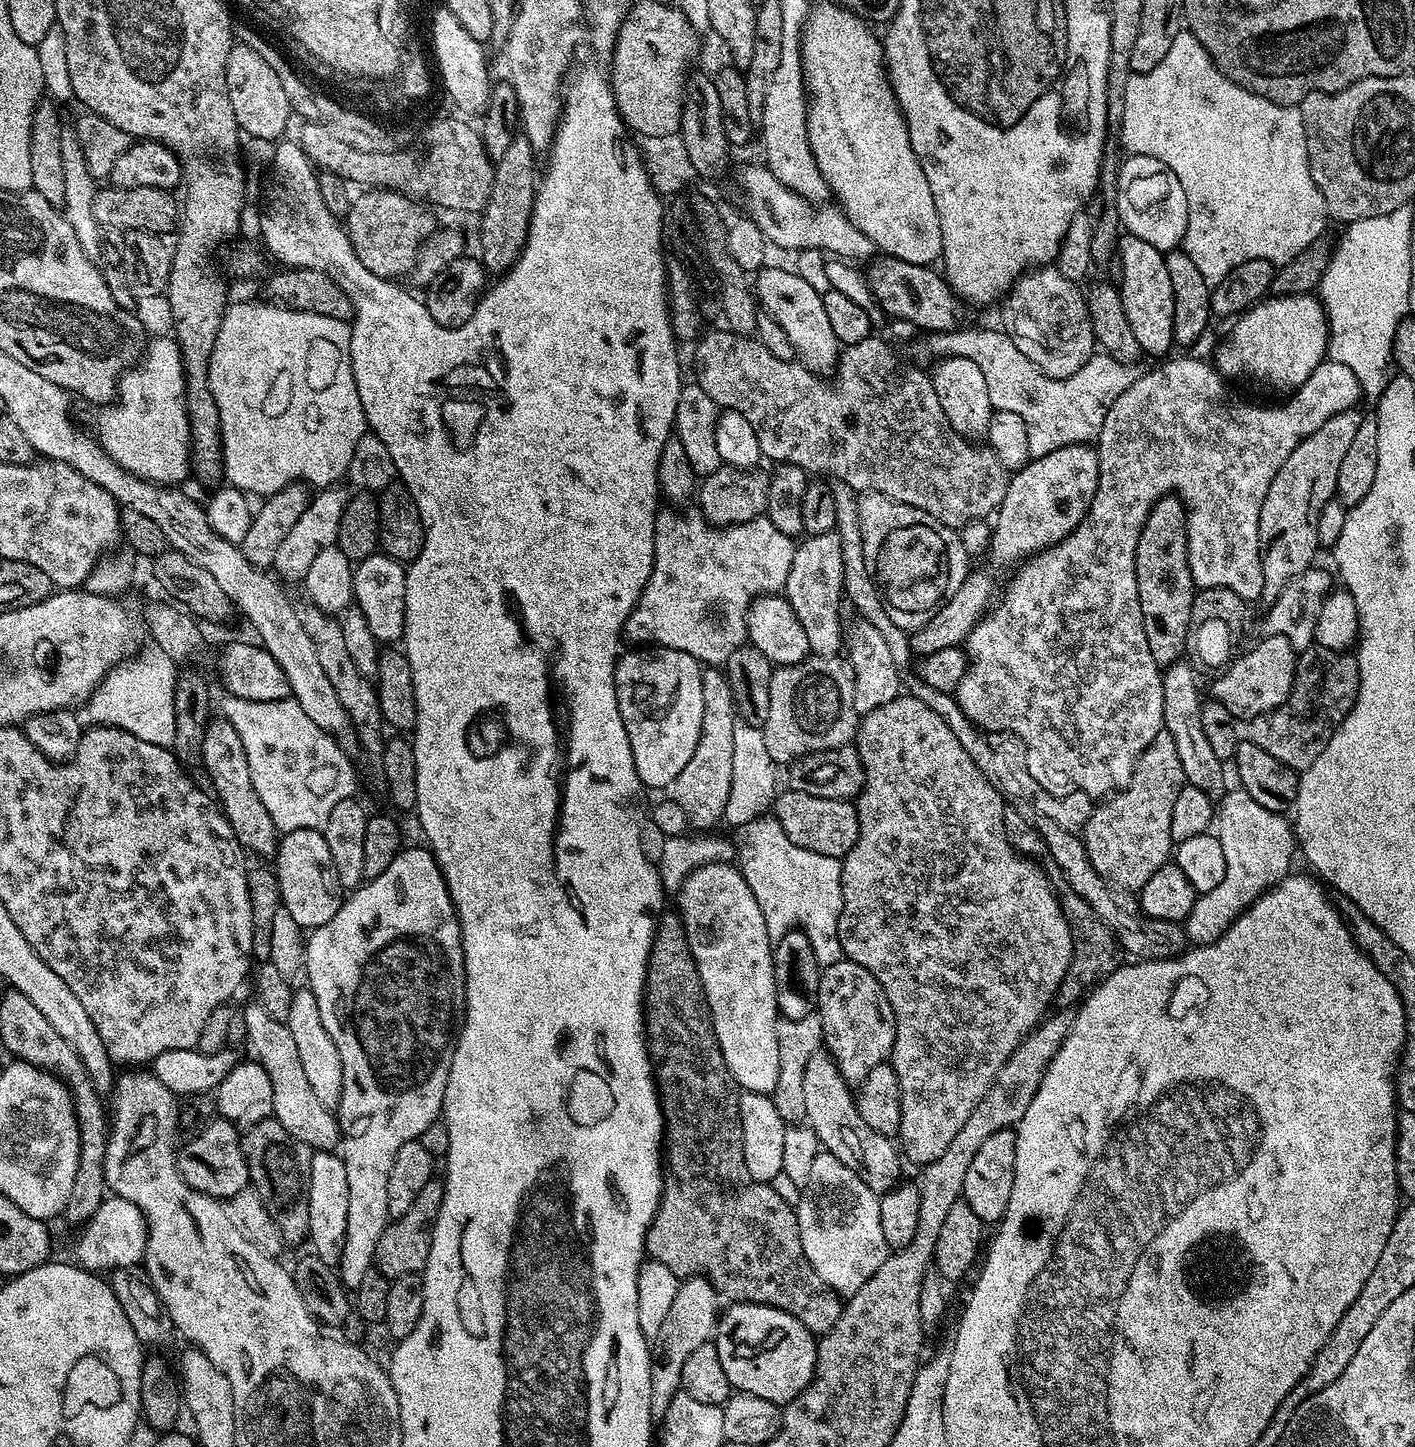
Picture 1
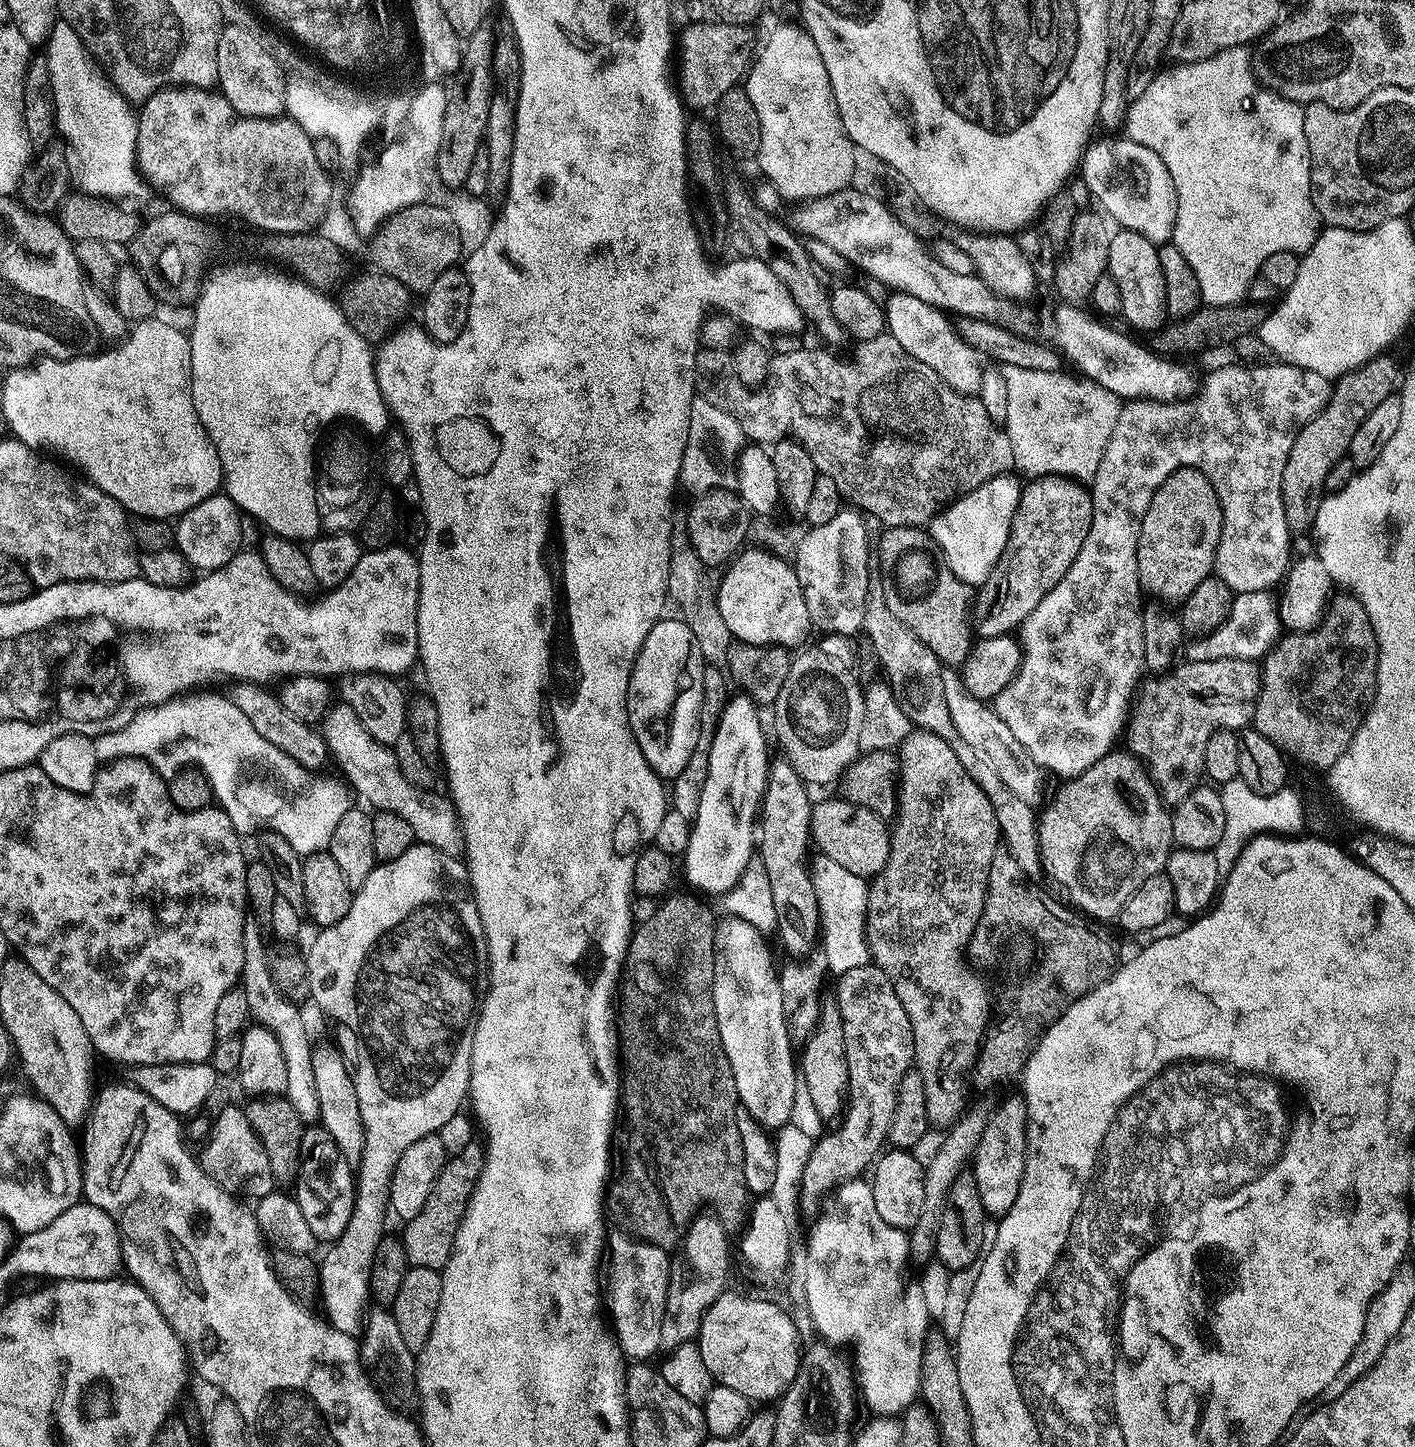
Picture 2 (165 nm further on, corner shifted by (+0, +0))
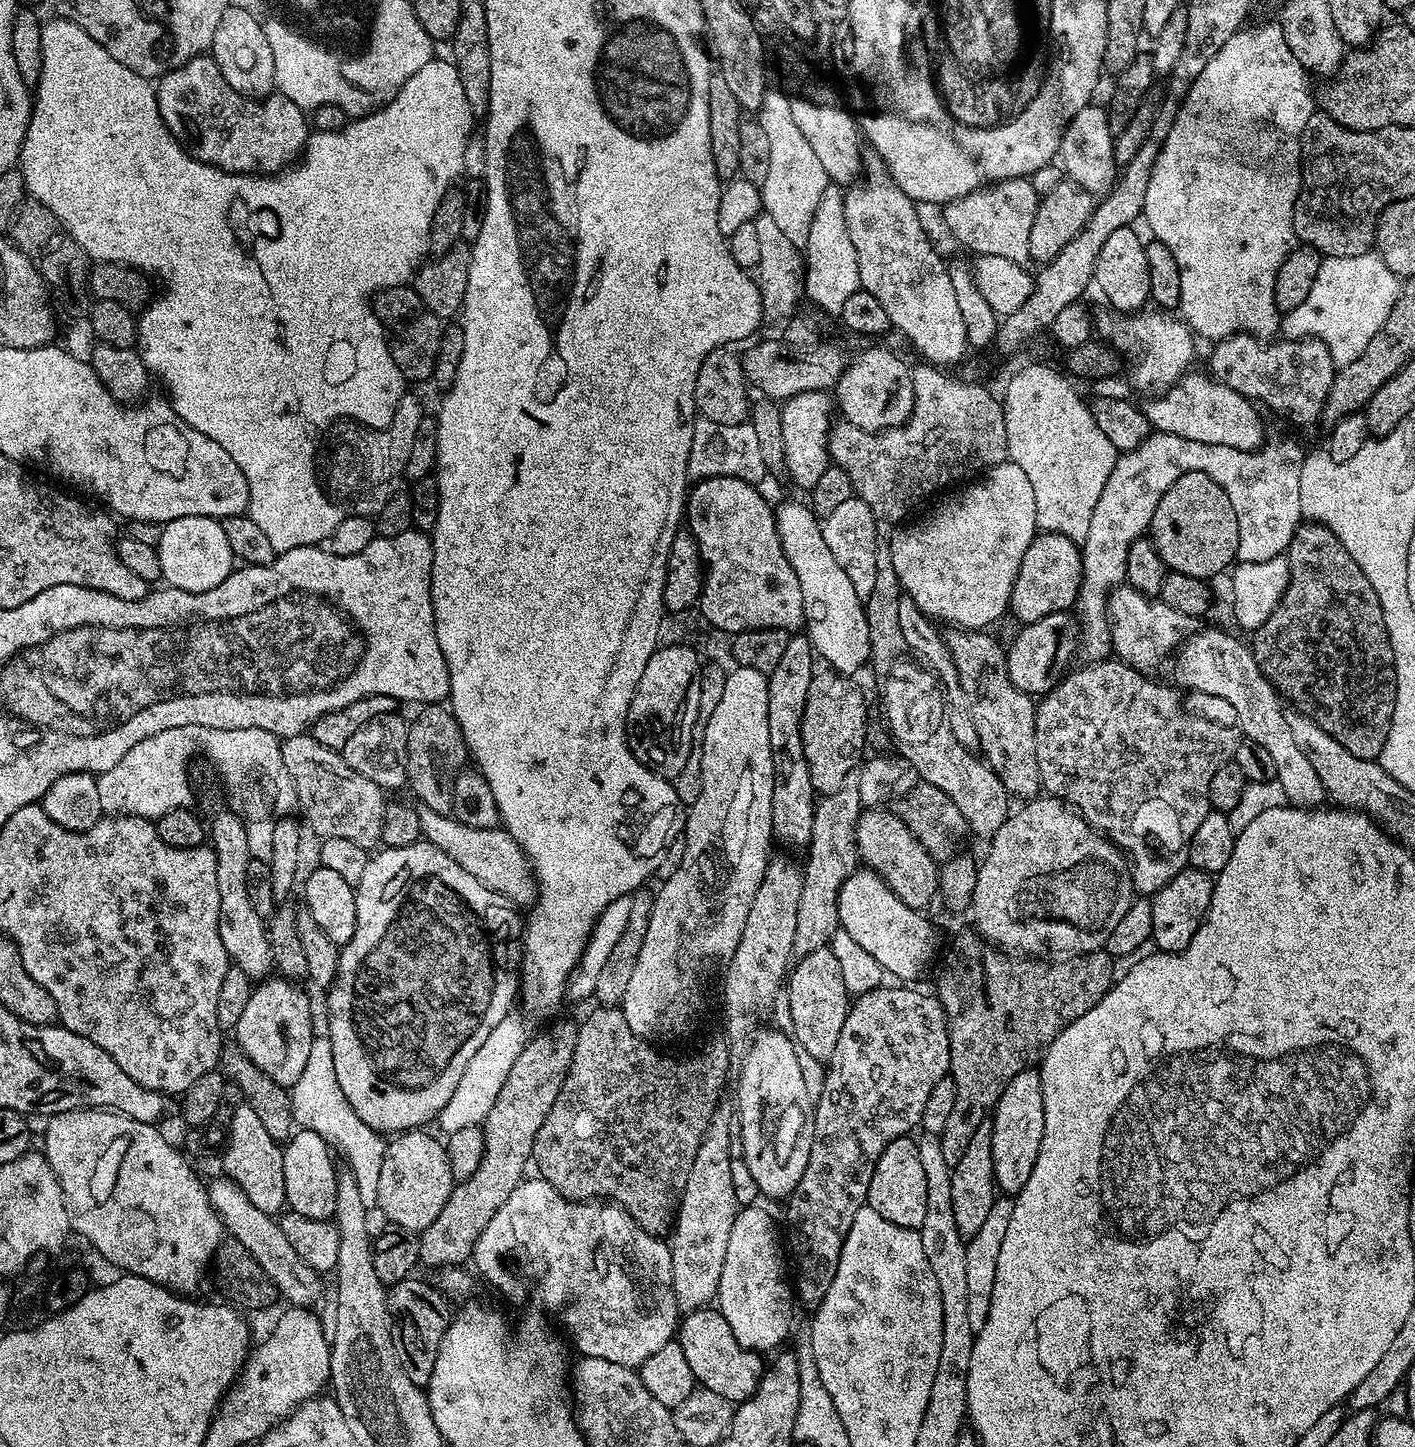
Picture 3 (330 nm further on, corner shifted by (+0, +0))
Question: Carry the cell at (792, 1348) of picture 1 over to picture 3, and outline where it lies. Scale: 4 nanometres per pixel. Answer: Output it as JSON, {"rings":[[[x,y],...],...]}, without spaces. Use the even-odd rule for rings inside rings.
{"rings":[[[715,1307],[687,1313],[678,1324],[678,1343],[682,1346],[682,1354],[686,1354],[686,1362],[697,1385],[714,1390],[714,1394],[722,1394],[722,1398],[739,1402],[750,1399],[760,1385],[761,1357],[755,1351],[740,1347],[726,1318]]]}

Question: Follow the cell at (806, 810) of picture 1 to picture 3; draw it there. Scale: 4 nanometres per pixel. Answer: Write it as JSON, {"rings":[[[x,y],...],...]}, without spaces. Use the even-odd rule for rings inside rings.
{"rings":[[[880,808],[861,811],[856,819],[856,854],[859,863],[869,872],[877,872],[884,879],[886,886],[890,886],[892,893],[899,900],[904,900],[906,906],[917,910],[928,910],[932,899],[938,896],[938,864],[914,836],[910,829],[900,820],[895,811],[883,812]]]}

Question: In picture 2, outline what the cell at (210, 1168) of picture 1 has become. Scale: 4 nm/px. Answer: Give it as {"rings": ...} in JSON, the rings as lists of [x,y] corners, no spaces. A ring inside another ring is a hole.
{"rings":[[[231,1103],[222,1114],[211,1121],[212,1133],[208,1136],[208,1145],[204,1148],[204,1153],[199,1153],[198,1159],[200,1167],[204,1173],[208,1175],[213,1182],[222,1190],[229,1192],[231,1196],[237,1198],[245,1198],[249,1196],[252,1202],[262,1199],[266,1194],[270,1194],[276,1187],[276,1179],[270,1170],[270,1158],[266,1158],[266,1150],[262,1146],[262,1142],[258,1138],[258,1134],[254,1130],[254,1126],[250,1126],[250,1122],[246,1118],[243,1107]]]}

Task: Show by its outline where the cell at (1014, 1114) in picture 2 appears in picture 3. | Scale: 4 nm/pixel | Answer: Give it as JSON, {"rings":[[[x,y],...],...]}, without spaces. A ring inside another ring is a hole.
{"rings":[[[1035,1067],[1022,1070],[1022,1074],[1014,1074],[1014,1078],[1010,1078],[1006,1090],[1002,1090],[1002,1098],[998,1098],[996,1110],[990,1119],[997,1189],[1004,1194],[1019,1194],[1034,1171],[1034,1162],[1038,1162],[1038,1150],[1042,1146],[1044,1129],[1042,1082],[1040,1073]]]}

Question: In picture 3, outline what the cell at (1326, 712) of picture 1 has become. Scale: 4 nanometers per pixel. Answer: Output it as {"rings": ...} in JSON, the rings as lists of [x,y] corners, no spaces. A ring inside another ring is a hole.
{"rings":[[[1301,523],[1290,542],[1286,555],[1290,566],[1290,582],[1286,586],[1286,594],[1282,594],[1278,606],[1274,606],[1274,614],[1270,614],[1270,618],[1266,618],[1266,622],[1262,622],[1262,626],[1251,633],[1252,656],[1264,672],[1264,677],[1272,683],[1273,688],[1285,701],[1288,699],[1292,703],[1289,705],[1295,711],[1303,712],[1318,726],[1322,726],[1322,730],[1326,730],[1326,734],[1330,734],[1330,738],[1338,741],[1343,748],[1350,750],[1350,754],[1358,758],[1376,760],[1388,737],[1388,727],[1392,724],[1392,711],[1396,701],[1396,667],[1392,657],[1390,638],[1386,634],[1386,626],[1382,618],[1382,606],[1378,606],[1378,594],[1374,594],[1370,582],[1366,582],[1366,574],[1358,570],[1358,562],[1350,558],[1346,546],[1342,546],[1342,542],[1338,542],[1338,538],[1324,524]]]}

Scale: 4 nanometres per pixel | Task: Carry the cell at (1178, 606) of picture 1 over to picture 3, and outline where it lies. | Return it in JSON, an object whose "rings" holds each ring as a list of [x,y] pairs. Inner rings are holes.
{"rings":[[[1187,472],[1166,490],[1166,494],[1162,494],[1150,517],[1150,539],[1168,570],[1208,580],[1223,568],[1228,570],[1233,567],[1238,550],[1238,517],[1234,515],[1234,506],[1230,506],[1230,498],[1226,498],[1226,490],[1222,490],[1214,478],[1201,472]]]}

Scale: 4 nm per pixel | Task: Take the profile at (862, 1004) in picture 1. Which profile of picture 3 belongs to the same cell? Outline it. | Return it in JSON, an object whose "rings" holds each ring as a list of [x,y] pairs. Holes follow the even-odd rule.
{"rings":[[[879,986],[869,992],[859,993],[851,1001],[846,1022],[842,1026],[842,1034],[838,1034],[838,1046],[834,1046],[834,1054],[826,1062],[828,1073],[824,1076],[824,1085],[820,1088],[820,1101],[814,1104],[814,1119],[810,1124],[810,1143],[808,1145],[808,1161],[806,1170],[798,1182],[798,1186],[787,1197],[788,1204],[788,1234],[786,1230],[786,1248],[790,1253],[790,1264],[794,1269],[796,1267],[796,1278],[794,1274],[794,1296],[797,1301],[800,1300],[809,1306],[815,1306],[826,1298],[826,1290],[830,1290],[830,1282],[834,1282],[834,1274],[838,1274],[838,1262],[842,1258],[842,1246],[846,1242],[846,1234],[854,1222],[854,1214],[865,1207],[870,1190],[871,1171],[876,1166],[876,1159],[894,1142],[899,1136],[909,1135],[912,1127],[919,1125],[923,1118],[923,1110],[926,1108],[926,1102],[930,1099],[931,1091],[938,1085],[938,1080],[949,1075],[950,1066],[950,1038],[948,1037],[948,1019],[942,1010],[940,1001],[935,995],[919,992],[916,986],[896,986],[900,988],[888,988],[889,986]]]}

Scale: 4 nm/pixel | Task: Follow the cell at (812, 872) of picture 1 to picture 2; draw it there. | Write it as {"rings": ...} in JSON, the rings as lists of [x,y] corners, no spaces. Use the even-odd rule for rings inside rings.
{"rings":[[[817,855],[810,864],[812,881],[816,887],[816,897],[820,902],[822,921],[822,944],[826,968],[837,977],[870,963],[868,948],[868,885],[869,881],[858,874],[850,874],[843,866],[838,866],[830,858]]]}

